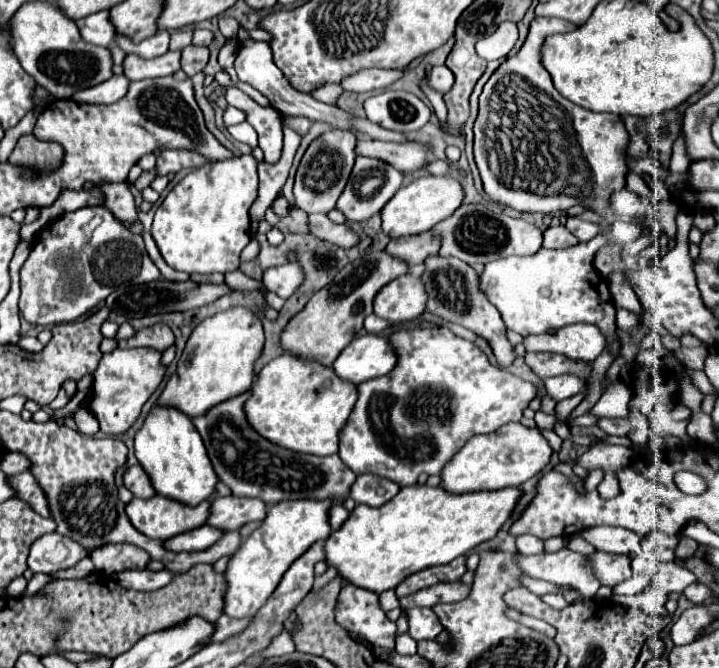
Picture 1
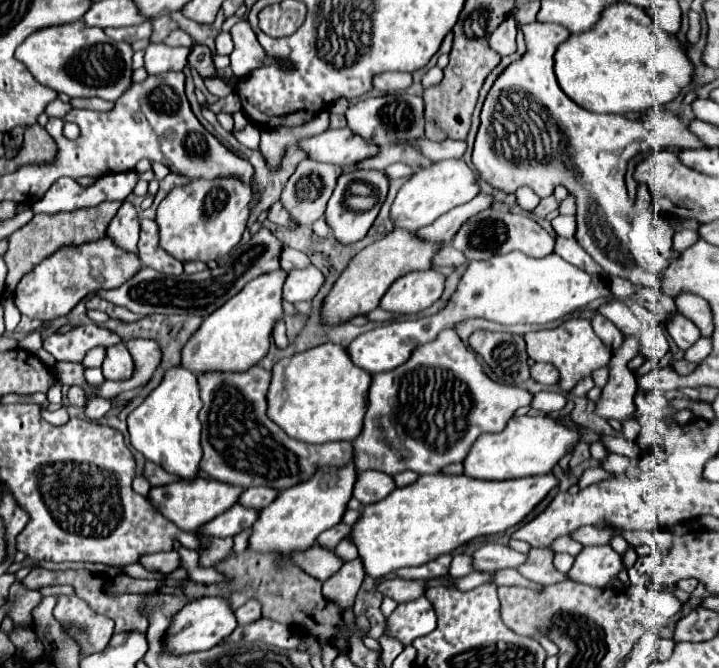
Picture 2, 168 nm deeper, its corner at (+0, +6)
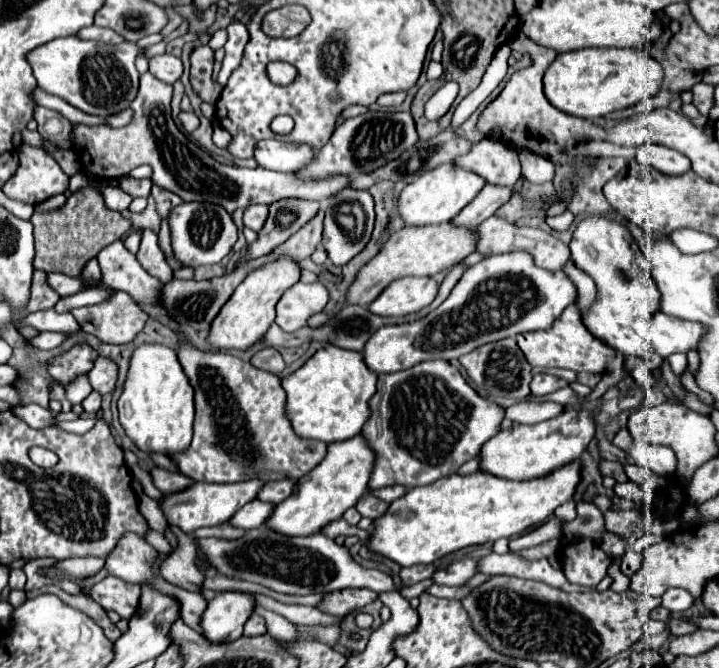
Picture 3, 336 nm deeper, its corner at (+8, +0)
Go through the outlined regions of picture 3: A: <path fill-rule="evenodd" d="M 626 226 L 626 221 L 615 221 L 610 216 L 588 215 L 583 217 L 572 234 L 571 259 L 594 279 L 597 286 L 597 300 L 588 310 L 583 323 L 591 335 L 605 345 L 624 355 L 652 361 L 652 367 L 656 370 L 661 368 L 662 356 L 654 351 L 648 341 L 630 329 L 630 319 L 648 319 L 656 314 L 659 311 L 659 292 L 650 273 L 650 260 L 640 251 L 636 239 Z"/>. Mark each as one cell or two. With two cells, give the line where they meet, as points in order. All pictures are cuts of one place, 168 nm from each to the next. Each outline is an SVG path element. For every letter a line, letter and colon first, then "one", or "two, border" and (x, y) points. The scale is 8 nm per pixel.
A: one

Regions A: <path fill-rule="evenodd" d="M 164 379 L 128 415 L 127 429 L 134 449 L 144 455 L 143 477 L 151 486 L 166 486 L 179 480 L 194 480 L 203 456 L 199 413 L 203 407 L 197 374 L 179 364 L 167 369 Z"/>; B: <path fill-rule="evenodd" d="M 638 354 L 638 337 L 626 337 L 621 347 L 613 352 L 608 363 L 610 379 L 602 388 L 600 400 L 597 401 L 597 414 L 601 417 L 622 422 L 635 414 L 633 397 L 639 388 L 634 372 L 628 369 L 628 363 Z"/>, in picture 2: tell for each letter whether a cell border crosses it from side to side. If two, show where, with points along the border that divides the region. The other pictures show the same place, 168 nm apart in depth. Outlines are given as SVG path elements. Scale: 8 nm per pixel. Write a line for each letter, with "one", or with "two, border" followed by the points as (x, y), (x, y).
A: two, border (147, 460), (159, 464), (168, 472), (179, 477)
B: one

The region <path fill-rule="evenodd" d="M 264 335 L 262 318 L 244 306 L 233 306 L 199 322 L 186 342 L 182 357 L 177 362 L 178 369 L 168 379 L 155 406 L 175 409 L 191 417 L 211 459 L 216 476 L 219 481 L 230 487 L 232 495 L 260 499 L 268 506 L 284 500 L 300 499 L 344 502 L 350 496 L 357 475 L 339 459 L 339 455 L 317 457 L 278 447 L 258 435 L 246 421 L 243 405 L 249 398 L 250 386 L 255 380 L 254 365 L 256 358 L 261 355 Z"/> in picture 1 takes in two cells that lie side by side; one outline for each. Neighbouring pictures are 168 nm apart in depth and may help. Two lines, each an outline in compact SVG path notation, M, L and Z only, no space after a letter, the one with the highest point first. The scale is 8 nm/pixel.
M233 306L199 322L186 342L182 357L177 362L178 369L168 379L155 406L175 409L191 418L197 418L206 415L211 407L249 392L255 380L254 365L256 358L261 355L265 341L264 335L262 318L255 311L244 306Z
M246 392L211 407L206 415L191 418L219 481L230 487L232 495L260 499L268 506L284 500L300 499L344 502L350 496L356 473L337 454L317 457L298 453L278 447L258 435L246 421L243 411L248 398L249 392Z

